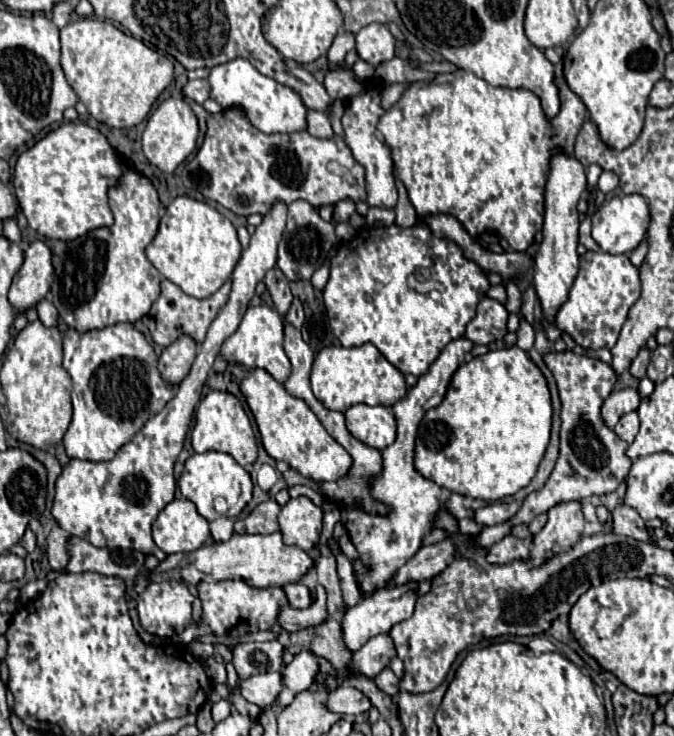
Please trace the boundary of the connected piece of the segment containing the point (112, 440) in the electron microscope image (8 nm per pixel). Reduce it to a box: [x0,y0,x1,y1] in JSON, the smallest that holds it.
[63,323,175,461]

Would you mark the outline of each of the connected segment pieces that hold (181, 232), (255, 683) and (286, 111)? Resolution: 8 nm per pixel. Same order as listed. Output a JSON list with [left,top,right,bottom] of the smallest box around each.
[[147,197,241,299],[239,673,283,709],[209,59,307,133]]

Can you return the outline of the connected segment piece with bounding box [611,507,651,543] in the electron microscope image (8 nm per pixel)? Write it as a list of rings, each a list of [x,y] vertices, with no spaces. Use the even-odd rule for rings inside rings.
[[[623,507],[611,513],[613,517],[613,531],[623,537],[633,537],[637,541],[649,541],[649,529],[645,525],[645,519],[641,519],[635,511],[629,517],[623,517]]]

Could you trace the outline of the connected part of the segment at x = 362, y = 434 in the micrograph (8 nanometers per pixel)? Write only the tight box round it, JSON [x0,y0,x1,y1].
[345,405,395,449]

